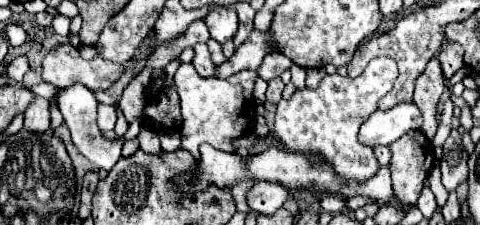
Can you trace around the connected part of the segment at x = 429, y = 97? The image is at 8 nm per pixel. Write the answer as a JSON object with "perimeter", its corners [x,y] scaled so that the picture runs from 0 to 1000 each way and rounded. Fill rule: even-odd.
{"perimeter":[[[902,253],[890,280],[890,307],[881,333],[873,333],[869,369],[865,369],[865,431],[860,458],[877,484],[881,502],[881,556],[877,582],[885,591],[890,618],[902,618],[906,582],[910,582],[910,458],[919,413],[927,404],[927,342],[915,289],[915,262]]]}

